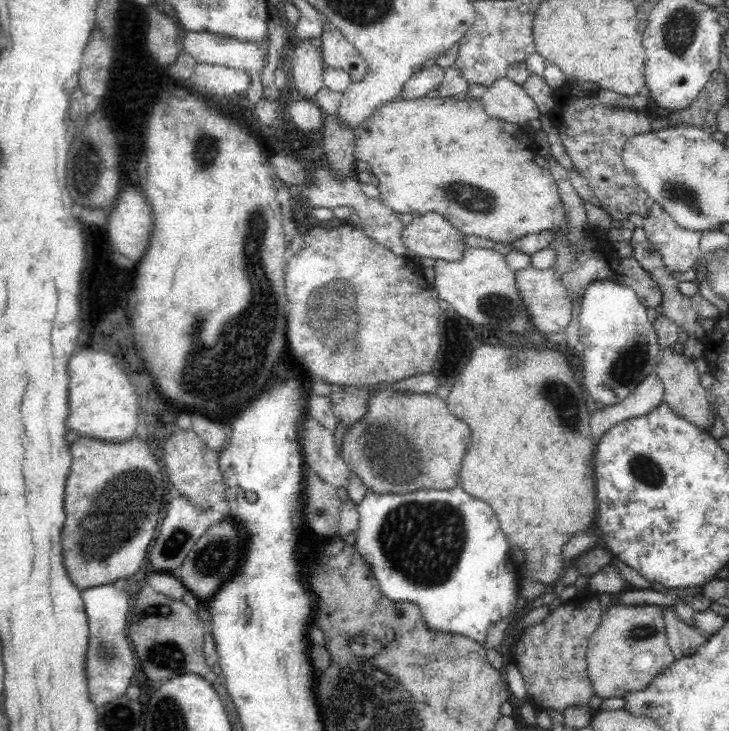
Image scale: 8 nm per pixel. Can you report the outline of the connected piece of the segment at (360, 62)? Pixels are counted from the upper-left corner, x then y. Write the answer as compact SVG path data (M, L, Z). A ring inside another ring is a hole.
M332 23L324 24L319 46L325 66L344 70L352 82L362 81L368 74L366 61L358 54L353 44Z

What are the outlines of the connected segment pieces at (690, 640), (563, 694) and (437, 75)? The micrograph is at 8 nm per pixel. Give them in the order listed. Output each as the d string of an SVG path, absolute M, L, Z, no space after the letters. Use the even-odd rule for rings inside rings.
M673 606L662 607L666 640L675 659L692 656L707 639L696 632L694 626L678 617Z
M596 595L576 596L560 604L555 610L550 611L542 622L525 629L521 637L518 638L515 650L515 665L522 674L526 692L530 694L528 701L533 704L535 710L554 708L563 712L568 706L587 706L588 700L595 696L587 673L585 650L589 638L600 624L604 611Z
M436 64L431 67L420 67L416 73L405 82L405 86L399 92L397 98L412 100L425 97L430 90L441 86L444 77L445 69Z

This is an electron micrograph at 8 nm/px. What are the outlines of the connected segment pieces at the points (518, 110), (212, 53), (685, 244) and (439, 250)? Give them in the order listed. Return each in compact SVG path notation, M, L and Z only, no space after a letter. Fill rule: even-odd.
M507 77L496 80L478 99L483 104L488 116L502 119L509 128L526 126L529 120L536 120L541 115L537 104L528 96L525 88Z
M186 31L184 40L182 40L182 50L188 52L197 62L211 65L224 65L244 71L250 77L250 86L248 86L246 91L247 98L253 110L255 104L263 98L263 86L260 76L262 70L264 70L264 66L268 63L268 46L265 46L265 44L240 42L239 40L215 35L211 32Z
M658 203L652 205L650 216L643 220L642 227L650 244L661 254L668 272L692 270L701 257L699 244L702 232L679 227Z
M435 212L413 218L401 234L402 242L414 256L450 262L462 258L466 248L463 237L453 224Z

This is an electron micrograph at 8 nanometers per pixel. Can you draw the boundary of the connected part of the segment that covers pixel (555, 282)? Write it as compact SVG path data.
M527 267L524 270L515 272L516 285L522 297L522 303L530 315L531 324L537 328L540 333L547 335L551 332L562 332L562 328L567 328L572 317L572 302L568 291L560 277L554 273L554 270L537 270L533 267Z

